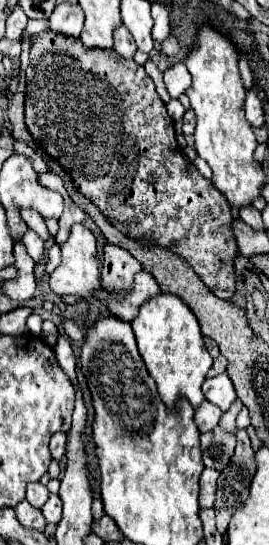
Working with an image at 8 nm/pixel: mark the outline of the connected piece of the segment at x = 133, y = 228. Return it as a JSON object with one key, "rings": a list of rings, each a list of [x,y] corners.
{"rings":[[[46,30],[46,32],[40,32],[40,34],[34,34],[34,40],[32,40],[32,52],[30,52],[30,66],[26,70],[26,108],[24,108],[24,114],[26,114],[26,126],[32,134],[32,138],[40,144],[40,148],[44,152],[48,152],[50,156],[54,156],[74,178],[74,184],[76,188],[88,196],[90,200],[94,200],[94,204],[102,210],[104,216],[108,216],[110,222],[114,222],[114,226],[118,226],[124,234],[128,234],[130,238],[136,238],[146,242],[148,240],[148,232],[166,248],[170,248],[174,254],[182,256],[192,268],[194,272],[202,278],[202,282],[218,296],[218,298],[232,298],[234,294],[234,282],[236,282],[236,276],[234,276],[234,258],[238,254],[236,250],[236,240],[230,232],[230,226],[232,226],[232,212],[230,212],[230,206],[226,202],[226,198],[216,190],[212,188],[212,182],[206,180],[192,162],[188,162],[182,154],[182,150],[178,148],[176,144],[176,134],[174,134],[174,120],[168,116],[166,112],[166,104],[160,100],[160,96],[156,94],[156,88],[154,88],[154,82],[152,78],[144,72],[144,66],[138,66],[134,60],[124,60],[122,56],[118,56],[114,50],[100,50],[100,48],[84,48],[84,44],[80,44],[80,40],[74,40],[74,38],[68,38],[68,36],[60,36],[60,34],[54,34],[52,30]]]}

